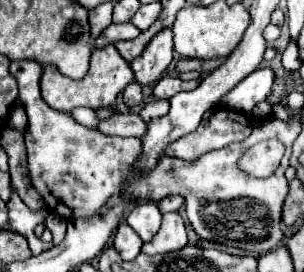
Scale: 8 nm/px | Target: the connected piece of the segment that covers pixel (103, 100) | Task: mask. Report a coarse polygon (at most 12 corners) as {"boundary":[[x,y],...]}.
{"boundary":[[115,45],[95,49],[79,81],[43,67],[41,95],[57,111],[111,107],[135,79]]}

